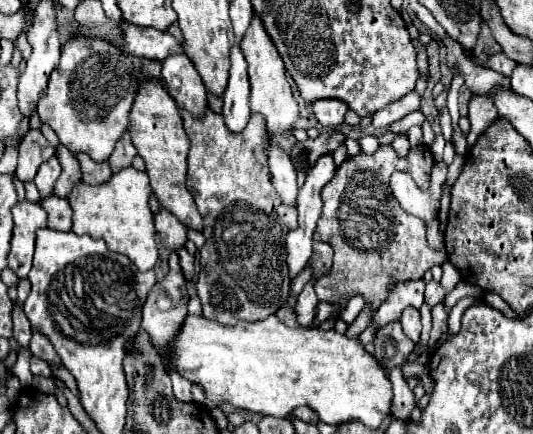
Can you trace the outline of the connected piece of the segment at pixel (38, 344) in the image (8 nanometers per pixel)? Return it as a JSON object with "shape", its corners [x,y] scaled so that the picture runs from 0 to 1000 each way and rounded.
{"shape":[[[58,760],[58,765],[62,765],[62,774],[58,774],[58,793],[54,793],[58,816],[69,820],[69,825],[81,825],[81,829],[88,829],[88,834],[103,834],[103,839],[111,839],[114,829],[111,829],[111,820],[107,820],[107,811],[99,806],[99,797],[88,788],[88,779],[84,779],[73,760]]]}

